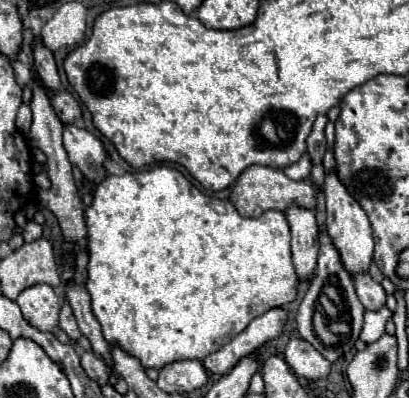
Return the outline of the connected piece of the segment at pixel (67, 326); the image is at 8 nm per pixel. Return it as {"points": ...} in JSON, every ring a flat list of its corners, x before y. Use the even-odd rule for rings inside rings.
{"points":[[65,302,65,304,63,304,63,308,61,308,61,316,59,316,59,328,61,328,61,330,65,330,65,332,69,334,71,342,77,342,77,338,81,336,79,326,77,326,77,322,75,322,75,316,73,316,73,310,71,310,69,302]]}

